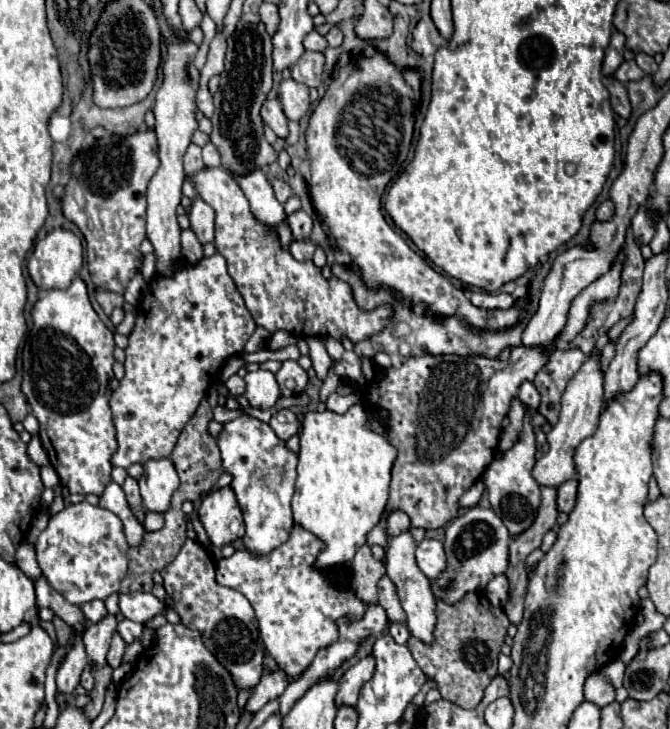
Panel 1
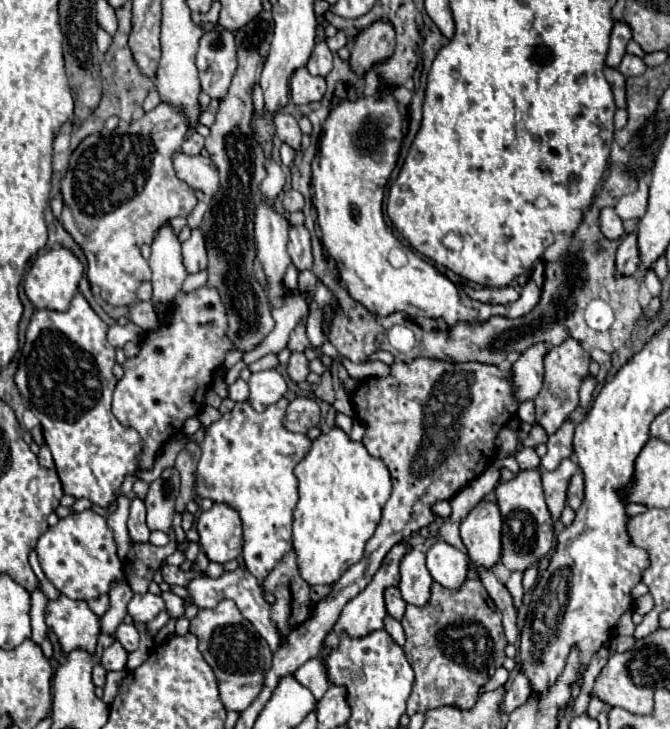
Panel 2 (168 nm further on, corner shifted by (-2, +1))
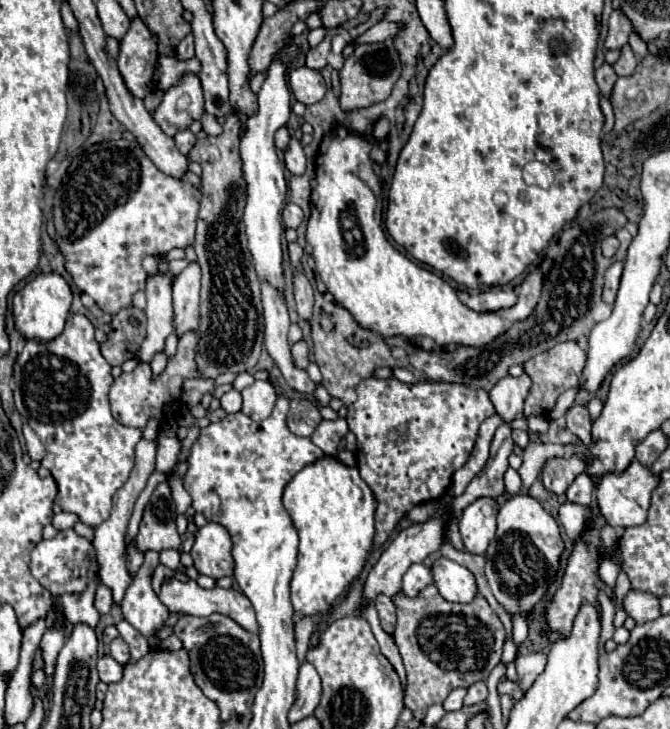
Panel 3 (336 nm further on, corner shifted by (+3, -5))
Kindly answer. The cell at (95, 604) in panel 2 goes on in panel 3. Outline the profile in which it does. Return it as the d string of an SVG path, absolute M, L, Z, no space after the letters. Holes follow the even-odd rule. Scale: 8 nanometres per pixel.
M97 586L97 592L95 592L95 608L99 614L107 614L113 606L113 598L111 598L111 590L107 586Z

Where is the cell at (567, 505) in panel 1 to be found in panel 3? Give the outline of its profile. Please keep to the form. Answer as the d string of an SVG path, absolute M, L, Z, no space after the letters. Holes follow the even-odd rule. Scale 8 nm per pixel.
M579 474L575 478L575 482L567 488L567 500L573 504L581 504L581 506L589 506L593 502L593 492L595 492L595 484L591 480L589 474Z

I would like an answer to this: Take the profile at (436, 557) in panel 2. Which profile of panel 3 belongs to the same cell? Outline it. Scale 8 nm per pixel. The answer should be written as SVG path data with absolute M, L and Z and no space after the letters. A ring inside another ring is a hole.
M437 558L431 572L439 594L449 602L471 602L477 594L475 576L465 566L449 558Z

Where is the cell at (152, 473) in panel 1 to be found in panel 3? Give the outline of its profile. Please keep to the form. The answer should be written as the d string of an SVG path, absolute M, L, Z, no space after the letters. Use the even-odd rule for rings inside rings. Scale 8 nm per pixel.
M167 474L167 480L155 488L149 504L145 506L139 534L135 538L139 550L143 552L161 552L165 548L179 548L181 544L181 538L175 528L175 504L169 488L169 476L171 474Z

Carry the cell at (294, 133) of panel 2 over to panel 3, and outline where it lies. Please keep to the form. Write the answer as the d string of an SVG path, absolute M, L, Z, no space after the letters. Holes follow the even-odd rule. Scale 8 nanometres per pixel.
M291 136L289 148L285 150L285 166L291 174L303 174L305 172L305 154L303 154L303 146L297 138Z

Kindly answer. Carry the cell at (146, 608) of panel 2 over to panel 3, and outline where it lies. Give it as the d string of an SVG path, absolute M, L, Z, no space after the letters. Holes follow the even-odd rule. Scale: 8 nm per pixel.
M147 550L141 570L135 574L133 584L129 586L121 602L125 620L147 638L153 632L161 630L163 622L169 616L169 610L161 604L161 600L155 596L151 588L151 574L157 568L157 564L159 564L159 552Z

